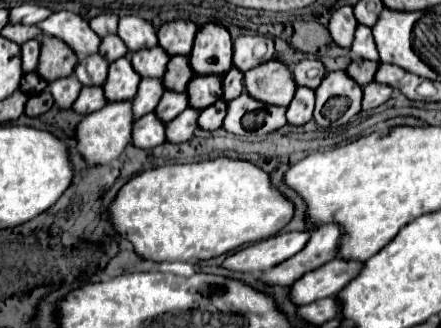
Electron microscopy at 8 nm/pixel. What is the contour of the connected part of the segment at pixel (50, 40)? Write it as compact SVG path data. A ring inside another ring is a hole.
M43 35L41 37L41 57L37 65L37 73L47 83L53 83L55 79L67 77L73 73L77 63L75 53L59 39Z

